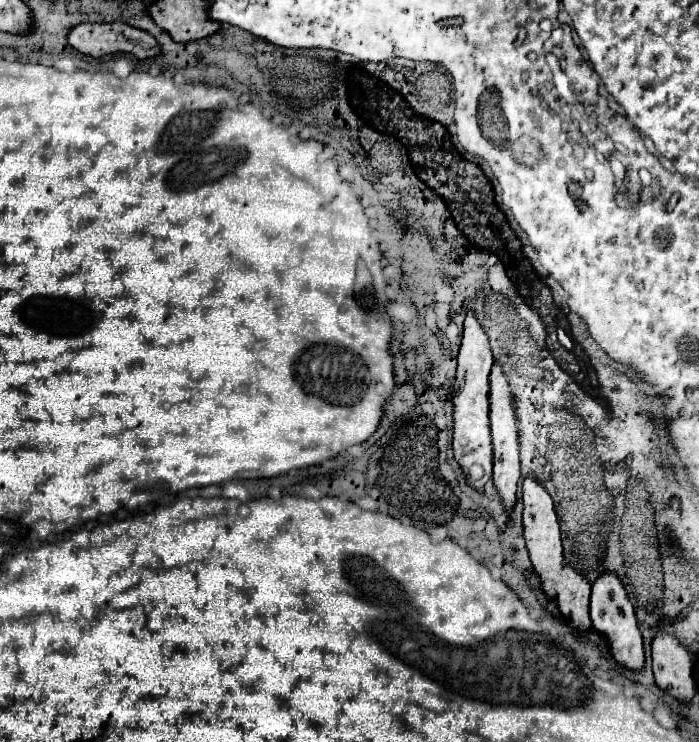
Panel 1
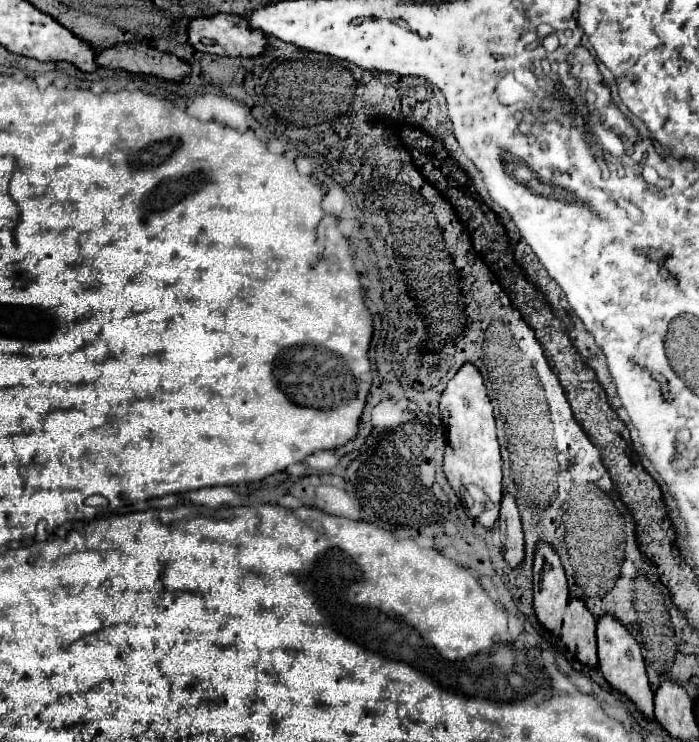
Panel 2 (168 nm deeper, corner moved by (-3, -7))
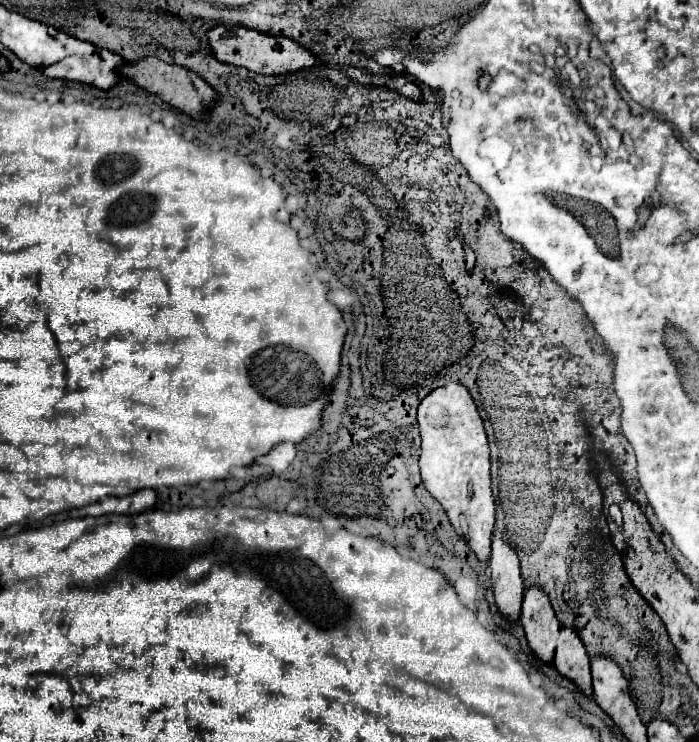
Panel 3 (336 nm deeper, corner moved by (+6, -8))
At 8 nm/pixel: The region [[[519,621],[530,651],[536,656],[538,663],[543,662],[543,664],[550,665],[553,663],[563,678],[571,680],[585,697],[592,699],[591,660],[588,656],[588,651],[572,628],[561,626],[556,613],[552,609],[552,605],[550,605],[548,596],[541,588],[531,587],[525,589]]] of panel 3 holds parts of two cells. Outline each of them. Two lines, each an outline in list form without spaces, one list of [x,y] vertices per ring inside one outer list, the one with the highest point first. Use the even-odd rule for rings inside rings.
[[[541,588],[525,589],[521,622],[530,651],[538,663],[552,664],[557,648],[561,624],[550,605],[548,596]]]
[[[561,626],[553,665],[563,678],[576,684],[585,697],[593,698],[591,660],[582,640],[572,628]]]

